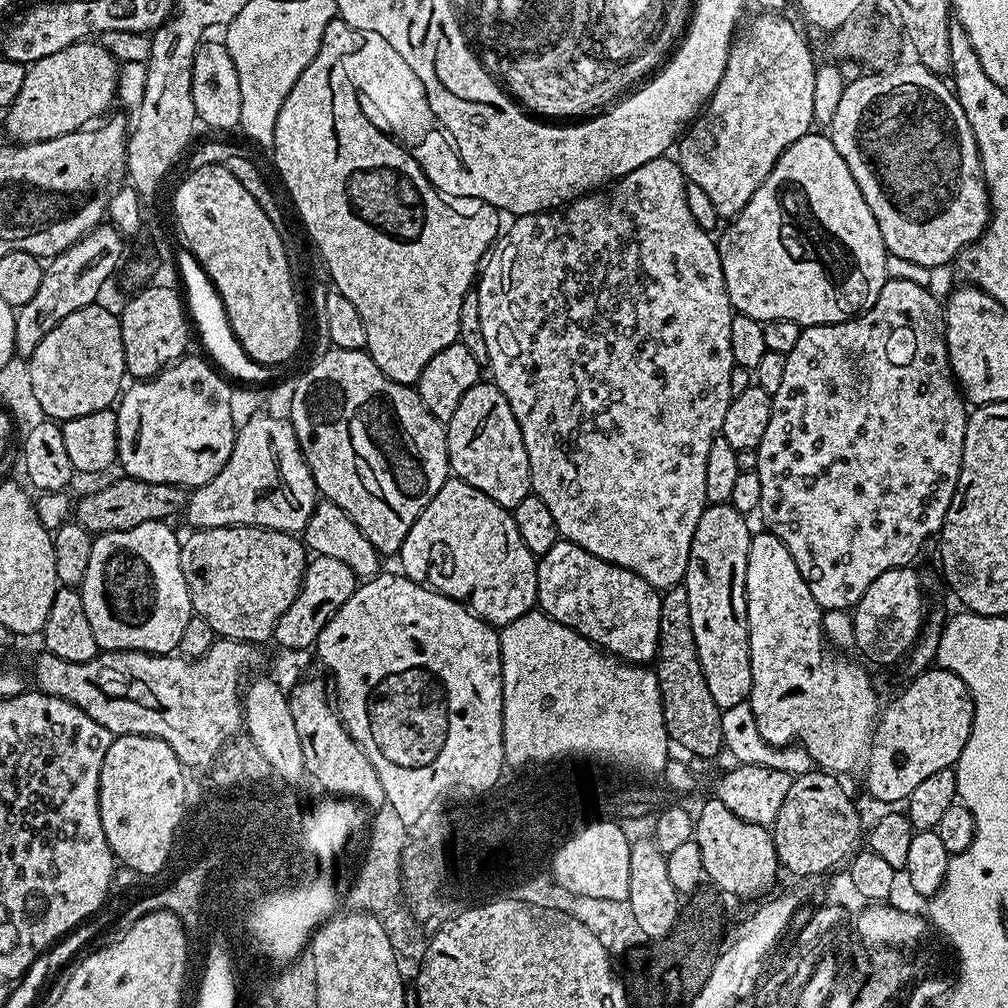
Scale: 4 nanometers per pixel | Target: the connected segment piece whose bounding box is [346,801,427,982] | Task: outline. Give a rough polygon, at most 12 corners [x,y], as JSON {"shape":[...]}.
{"shape":[[384,801],[373,813],[368,848],[346,892],[368,912],[415,981],[425,933],[403,904],[400,860],[406,824]]}

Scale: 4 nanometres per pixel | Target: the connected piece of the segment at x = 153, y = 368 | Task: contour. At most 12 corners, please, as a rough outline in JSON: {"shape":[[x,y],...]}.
{"shape":[[141,287],[120,310],[125,373],[152,379],[186,353],[181,293]]}

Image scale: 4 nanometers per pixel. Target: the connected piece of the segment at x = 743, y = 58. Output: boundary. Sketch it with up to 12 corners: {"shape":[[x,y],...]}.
{"shape":[[756,14],[679,137],[687,183],[734,218],[813,131],[817,61]]}

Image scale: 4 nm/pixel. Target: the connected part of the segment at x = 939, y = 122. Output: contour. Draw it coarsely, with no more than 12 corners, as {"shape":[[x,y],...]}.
{"shape":[[919,62],[849,79],[830,135],[889,256],[988,229],[978,146]]}

